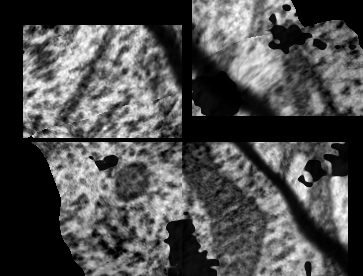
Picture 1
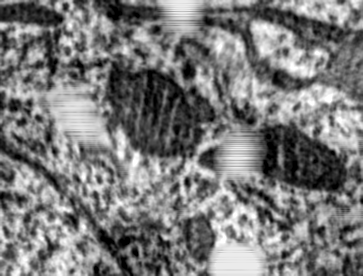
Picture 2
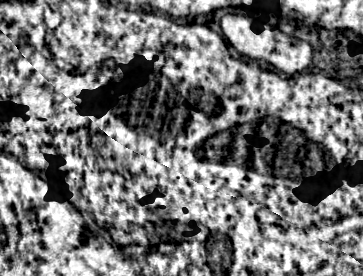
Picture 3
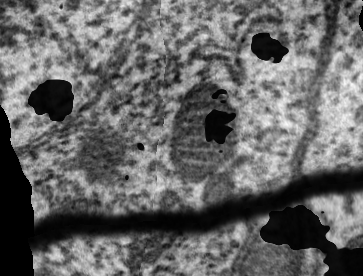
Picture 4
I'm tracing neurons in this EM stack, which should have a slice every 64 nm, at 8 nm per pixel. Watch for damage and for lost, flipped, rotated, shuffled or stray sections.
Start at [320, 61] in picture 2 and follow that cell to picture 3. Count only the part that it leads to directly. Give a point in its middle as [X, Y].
[290, 55]

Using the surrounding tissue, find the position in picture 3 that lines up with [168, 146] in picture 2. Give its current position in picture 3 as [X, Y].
[154, 125]

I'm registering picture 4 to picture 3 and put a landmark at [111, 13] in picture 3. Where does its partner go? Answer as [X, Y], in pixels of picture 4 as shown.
[302, 82]

